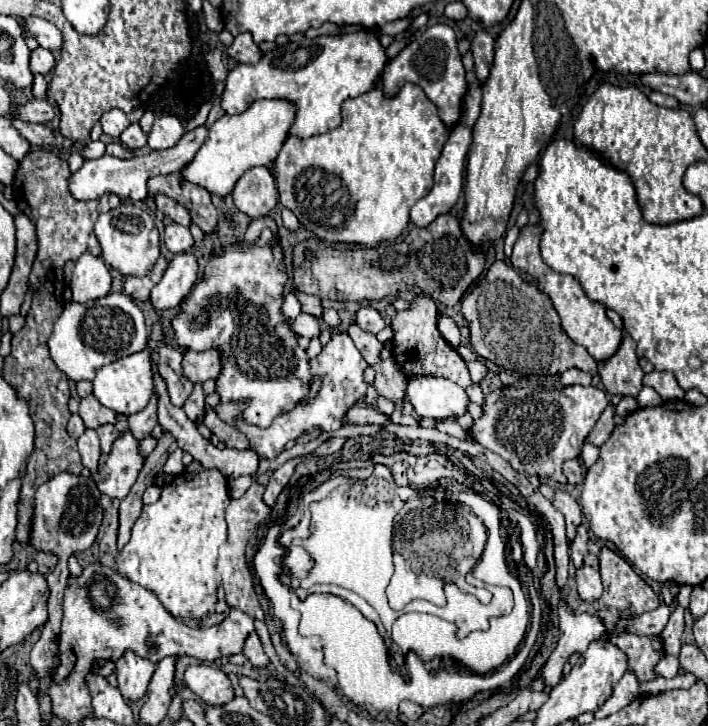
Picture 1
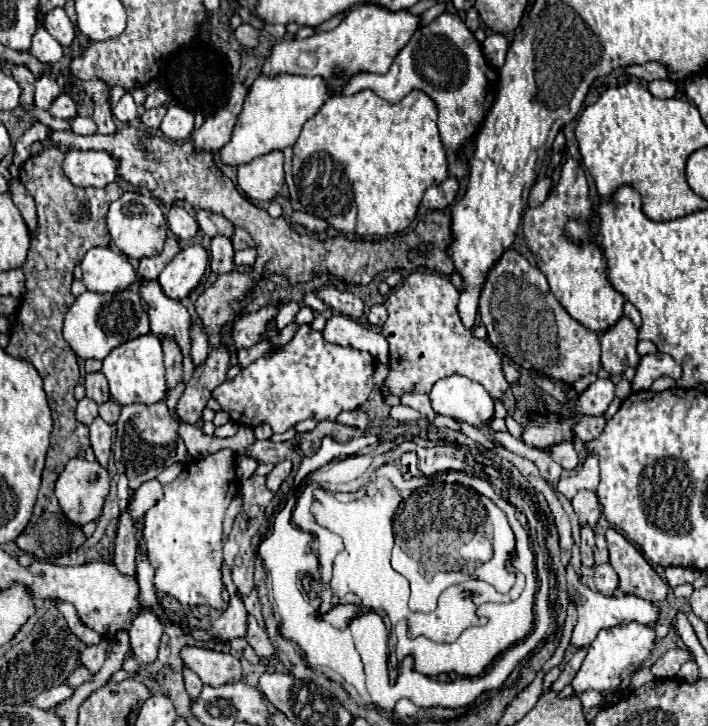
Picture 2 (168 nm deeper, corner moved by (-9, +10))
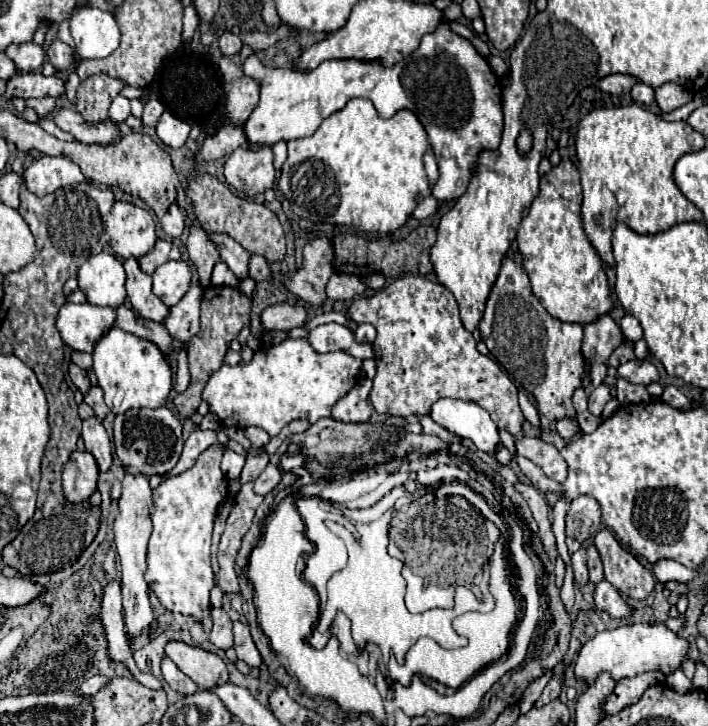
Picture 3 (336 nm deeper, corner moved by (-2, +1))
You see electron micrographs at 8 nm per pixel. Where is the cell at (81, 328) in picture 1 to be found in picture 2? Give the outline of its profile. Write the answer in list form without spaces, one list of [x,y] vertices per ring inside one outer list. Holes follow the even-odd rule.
[[[130,288],[116,294],[96,294],[86,290],[74,300],[64,318],[64,338],[70,348],[84,360],[104,360],[110,350],[120,346],[120,342],[138,338],[148,332],[148,312],[144,310],[140,294]]]

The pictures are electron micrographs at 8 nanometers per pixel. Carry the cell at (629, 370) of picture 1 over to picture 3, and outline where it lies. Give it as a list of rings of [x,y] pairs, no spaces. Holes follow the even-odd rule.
[[[603,315],[583,329],[583,355],[591,365],[591,383],[599,387],[607,377],[607,359],[623,343],[623,333],[611,315]]]

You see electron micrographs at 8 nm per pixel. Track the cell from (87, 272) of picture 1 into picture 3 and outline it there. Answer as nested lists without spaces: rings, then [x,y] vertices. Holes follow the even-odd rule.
[[[109,253],[89,257],[77,273],[79,289],[91,305],[123,305],[125,301],[125,269],[123,263]]]

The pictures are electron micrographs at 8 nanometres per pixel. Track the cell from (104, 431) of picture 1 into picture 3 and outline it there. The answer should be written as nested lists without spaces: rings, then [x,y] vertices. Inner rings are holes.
[[[91,387],[89,393],[85,393],[85,403],[93,409],[93,413],[95,413],[97,419],[103,421],[103,419],[109,415],[109,407],[107,407],[105,401],[103,401],[103,391],[101,391],[101,387]]]

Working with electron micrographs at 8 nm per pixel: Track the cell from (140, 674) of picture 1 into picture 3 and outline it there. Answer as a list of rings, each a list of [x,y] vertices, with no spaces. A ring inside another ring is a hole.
[[[125,475],[123,477],[123,493],[117,507],[117,517],[113,523],[115,531],[115,545],[121,559],[121,589],[123,589],[123,615],[125,615],[125,633],[131,639],[143,637],[151,623],[153,623],[153,609],[149,601],[149,587],[143,579],[145,575],[145,555],[147,555],[147,541],[151,535],[151,513],[153,513],[153,499],[149,479],[143,475]]]

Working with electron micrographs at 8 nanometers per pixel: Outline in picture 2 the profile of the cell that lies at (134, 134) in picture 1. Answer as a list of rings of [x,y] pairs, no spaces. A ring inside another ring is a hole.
[[[156,106],[152,110],[146,110],[140,120],[142,120],[142,124],[146,128],[158,128],[160,122],[162,122],[162,118],[164,118],[164,114],[166,114],[166,106]]]

